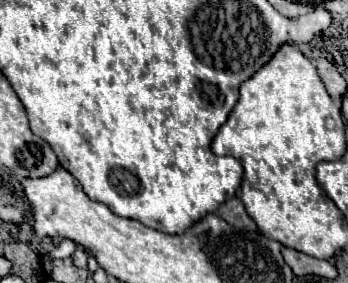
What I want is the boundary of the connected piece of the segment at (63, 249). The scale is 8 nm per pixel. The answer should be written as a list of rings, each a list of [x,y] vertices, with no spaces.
[[[62,240],[60,244],[56,244],[50,252],[48,252],[48,256],[52,258],[52,260],[56,260],[56,258],[68,258],[68,256],[72,256],[74,254],[74,244],[70,242],[70,240]]]

